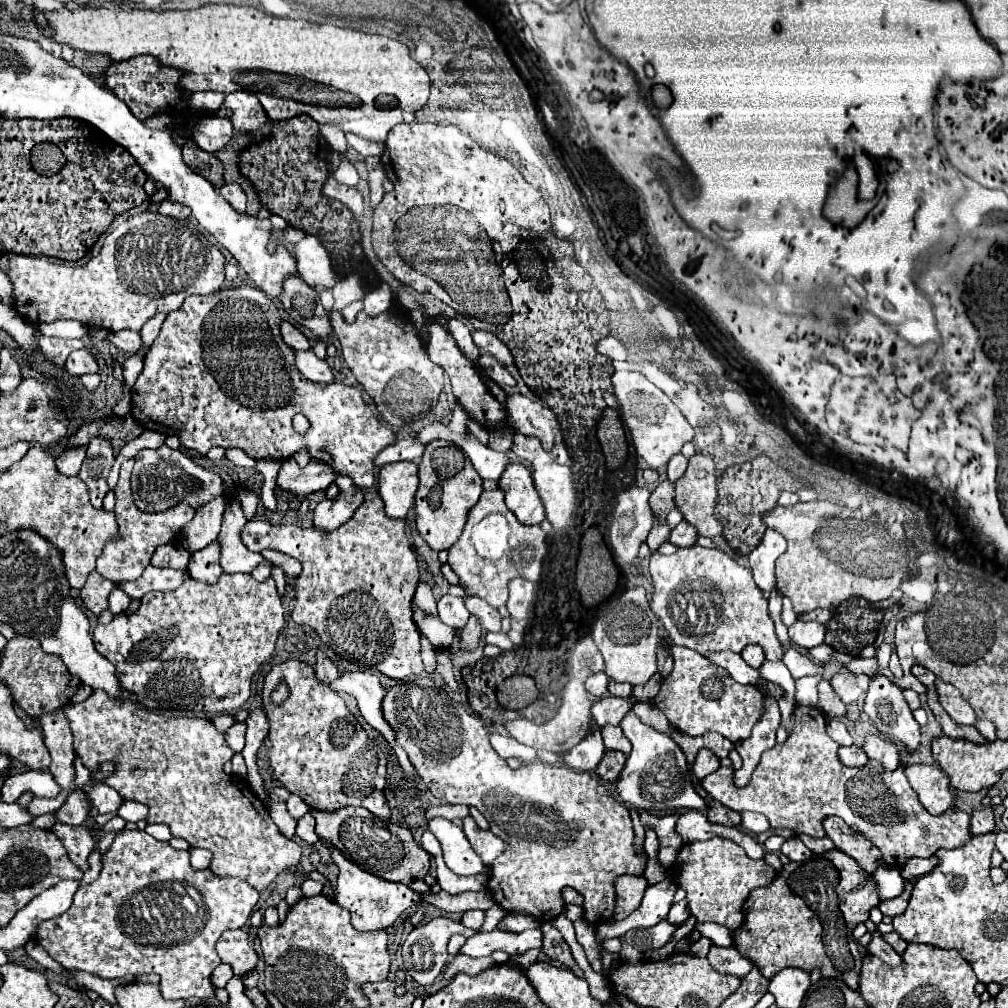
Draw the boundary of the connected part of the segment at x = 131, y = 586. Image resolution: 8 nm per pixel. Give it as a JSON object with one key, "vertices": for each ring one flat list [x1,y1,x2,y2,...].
{"vertices":[[148,565,144,573,136,581,124,581,120,583,120,589,128,593,130,599,142,599,150,591,172,591,178,589,184,581,186,571,176,569,158,569]]}

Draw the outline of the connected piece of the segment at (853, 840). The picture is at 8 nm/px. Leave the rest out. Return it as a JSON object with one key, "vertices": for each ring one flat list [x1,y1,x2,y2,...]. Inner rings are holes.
{"vertices":[[840,817,824,819,824,829,826,829,828,837,836,843,836,849,840,849,846,855,850,855,852,859,856,859,864,871,874,873,880,865,884,865,882,853,860,833,852,831]]}

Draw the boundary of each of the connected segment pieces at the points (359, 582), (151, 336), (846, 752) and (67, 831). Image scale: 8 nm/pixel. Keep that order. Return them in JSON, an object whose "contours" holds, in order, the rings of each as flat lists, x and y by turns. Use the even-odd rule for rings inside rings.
{"contours":[[[368,491,364,503,356,509,350,521,334,531,308,535,308,531,320,529,302,529,296,525,270,525,268,521,252,519,240,531,240,539,250,551,260,553,262,549,276,549,302,563,302,573,296,583,296,605,292,611,294,623,312,627,338,657,354,665,374,667,392,679,406,679,412,675,422,675,424,665,420,659,420,633,412,621,410,609,420,573,416,555,410,547,404,527,404,519,388,517,384,513,382,497,376,491]],[[158,313,158,315,150,317,150,319,142,325,140,333,142,333,142,339,144,339,144,349,140,349,140,353,138,353,138,355,144,355,144,353,146,353,146,349,150,349,150,345,152,345,152,341,156,339,156,335,158,335,160,325,164,323,164,319,166,319,166,313]],[[850,745,850,747,840,747,838,749,838,757,844,765,848,767,864,767,868,763,868,755,862,751,862,747,858,745]],[[56,823,52,827,52,831,56,833,56,837,62,841,62,845,68,851,68,857,72,859,74,865,78,865,82,871,88,869,88,855,94,847,92,835,88,833,86,827,70,827,64,823]]]}

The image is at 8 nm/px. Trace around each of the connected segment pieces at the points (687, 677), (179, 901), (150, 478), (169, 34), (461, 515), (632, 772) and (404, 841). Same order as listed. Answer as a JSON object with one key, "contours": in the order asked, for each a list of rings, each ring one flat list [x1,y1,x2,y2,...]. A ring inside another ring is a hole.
{"contours":[[[674,645,672,655,674,655,674,669,662,681,660,693,654,699,654,705,668,717,670,725,690,737,716,731,726,739,730,739,732,743,748,739,752,727,756,725,764,709,764,695,760,693,760,689,756,685,736,683,728,675,728,671,720,669,704,655,688,647]],[[124,829,102,855,98,879,76,891,74,903,66,913,42,921,36,929,36,941,64,969,88,971,102,979,158,973,162,995,168,999,214,997,210,977,220,965,220,957,214,949,216,941,222,931,244,927,256,903,258,891,248,883,218,877,210,869,194,871,188,851,176,851,168,841,158,841,146,831]],[[162,445,160,449,142,449,134,457,134,471,132,471,132,495,142,511,166,511,180,501,186,501,194,509,208,503,216,495,224,493,224,485,220,477,212,471,206,471,204,467,196,465,190,457,186,457,182,451,172,451,170,447]],[[206,5,206,7,200,7,200,9,194,9,194,11,140,11,140,9,132,9,132,11,110,11,106,7,82,7,82,9,68,9,68,7,60,7,56,11,44,11,44,25,40,25,42,31,48,29,48,37,54,39,56,43,62,43,62,45,68,45,72,49,80,49,84,53,102,53,106,57,110,57,112,63,120,63,120,61,126,61,130,57,136,57,136,55,152,55,158,59,160,65,164,67,174,67,178,71,182,71,186,77,180,77,180,87,190,91,190,93,196,93,196,91,220,91,220,93,232,93,232,91,250,91,258,97,258,101,262,103,266,115,272,119,272,121,284,121,284,119,292,119,296,115,308,115,312,117,314,121,318,123,332,123,332,125,338,125,344,133,354,133,358,137,364,137,368,141,376,141,376,143,382,143,386,141,386,135,390,133,390,129,398,123,402,123,402,113,416,113,418,109,422,109,428,101,428,95,430,95,430,81,428,81,428,75,424,71,422,65,418,65,412,57,410,57,410,51,404,43,396,41,396,39,388,39,388,37,382,37,382,35,368,35,368,33,362,33,362,31,354,31,354,29,342,29,342,27,336,27,332,23,310,23,310,21,304,21,304,19,282,19,282,17,272,17,272,15,266,15,264,11,260,9,254,9,254,7,236,7,236,5],[352,97,360,99,360,105,352,107,350,101]],[[434,439,426,447,418,467,418,479,420,487,414,501,418,533,434,551,450,549,460,539,468,511,476,505,482,493,482,479,474,471,470,459,452,441,444,439]],[[628,711,624,719,620,721,620,727,628,741,632,743,632,753,626,759,626,769,620,773,618,785,618,797,628,807,636,807,640,811,656,813,658,817,664,815,680,815,688,809,696,811,708,811,706,801,696,793,692,785,692,773,688,769,686,757,682,749,666,735,650,725,642,723,634,711]],[[344,807,336,811,312,809,310,813,316,819,316,835,324,843,330,843,332,847,336,847,344,857,348,857,348,861,356,863,368,873,384,877,386,881,404,883,410,889,420,893,430,891,424,877,428,873,432,857,428,851,416,845,410,829,378,819,368,809,362,809,362,807]]]}

